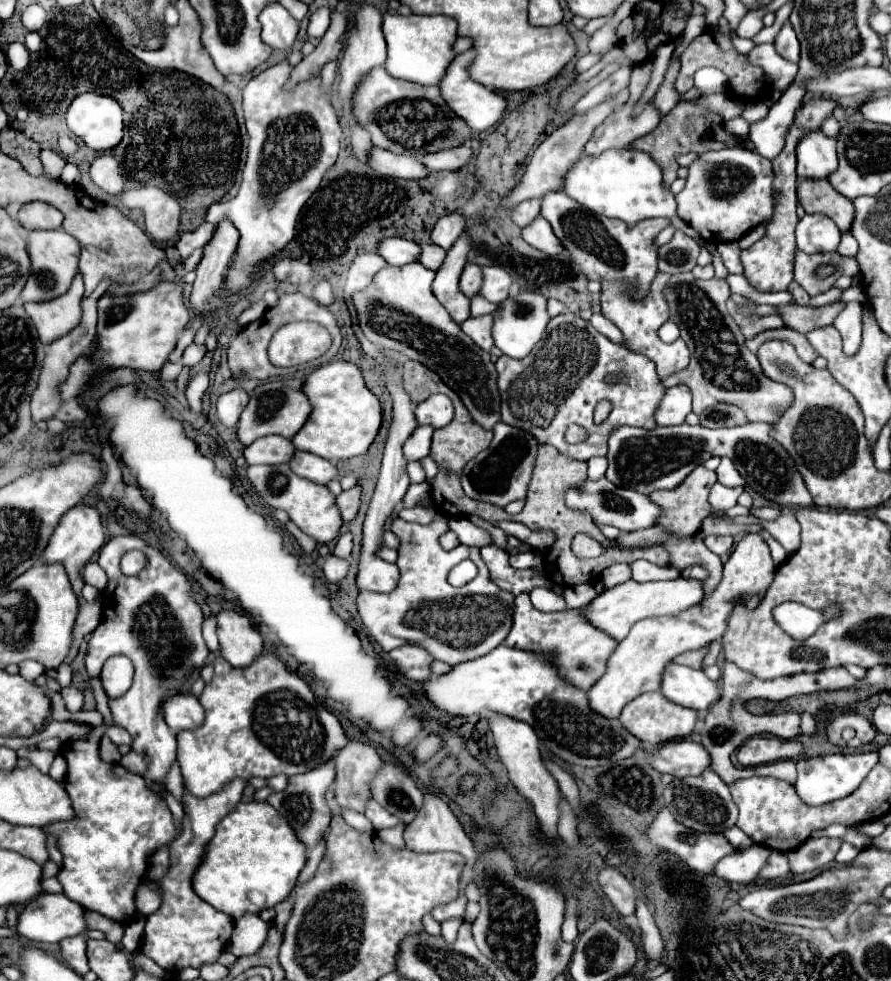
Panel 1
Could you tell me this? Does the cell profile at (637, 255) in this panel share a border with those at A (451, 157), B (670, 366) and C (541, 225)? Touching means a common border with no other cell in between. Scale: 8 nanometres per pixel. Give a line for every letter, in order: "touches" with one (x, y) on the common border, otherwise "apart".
A: apart
B: touches (646, 293)
C: touches (553, 231)

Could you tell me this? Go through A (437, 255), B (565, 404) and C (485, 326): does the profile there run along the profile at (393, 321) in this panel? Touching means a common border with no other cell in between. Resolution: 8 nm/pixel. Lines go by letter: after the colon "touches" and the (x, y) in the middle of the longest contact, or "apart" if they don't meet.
A: touches (426, 267)
B: touches (499, 391)
C: touches (472, 339)

